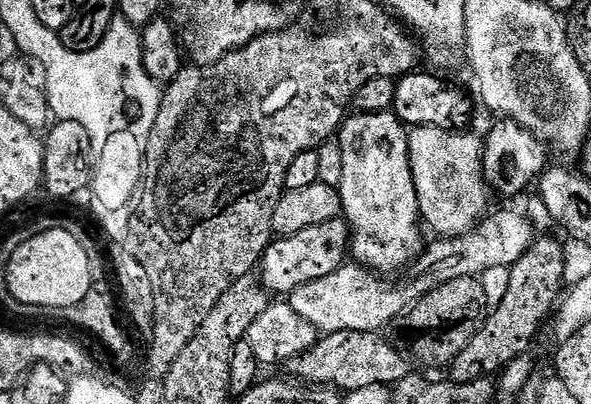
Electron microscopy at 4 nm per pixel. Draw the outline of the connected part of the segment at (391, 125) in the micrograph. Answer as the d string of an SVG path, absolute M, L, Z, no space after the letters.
M380 111L377 115L356 115L345 118L339 132L338 144L342 153L342 179L338 186L340 193L340 206L342 208L343 218L350 228L350 255L359 266L367 268L373 273L379 273L381 276L388 275L391 271L400 271L407 263L416 263L421 258L420 251L420 227L422 231L422 218L420 216L420 206L418 205L418 193L414 189L414 177L410 169L410 157L408 156L408 131L405 124L396 118L395 114Z

